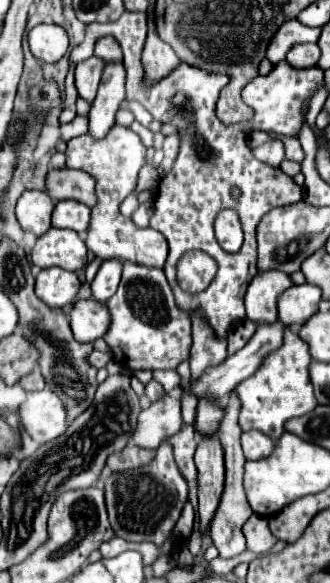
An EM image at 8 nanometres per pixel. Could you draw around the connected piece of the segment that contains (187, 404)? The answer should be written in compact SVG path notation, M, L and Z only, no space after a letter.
M188 384L182 386L182 396L180 396L180 400L182 400L182 416L184 416L186 424L194 424L194 420L196 420L196 402L198 400L192 398L186 388L188 388Z

